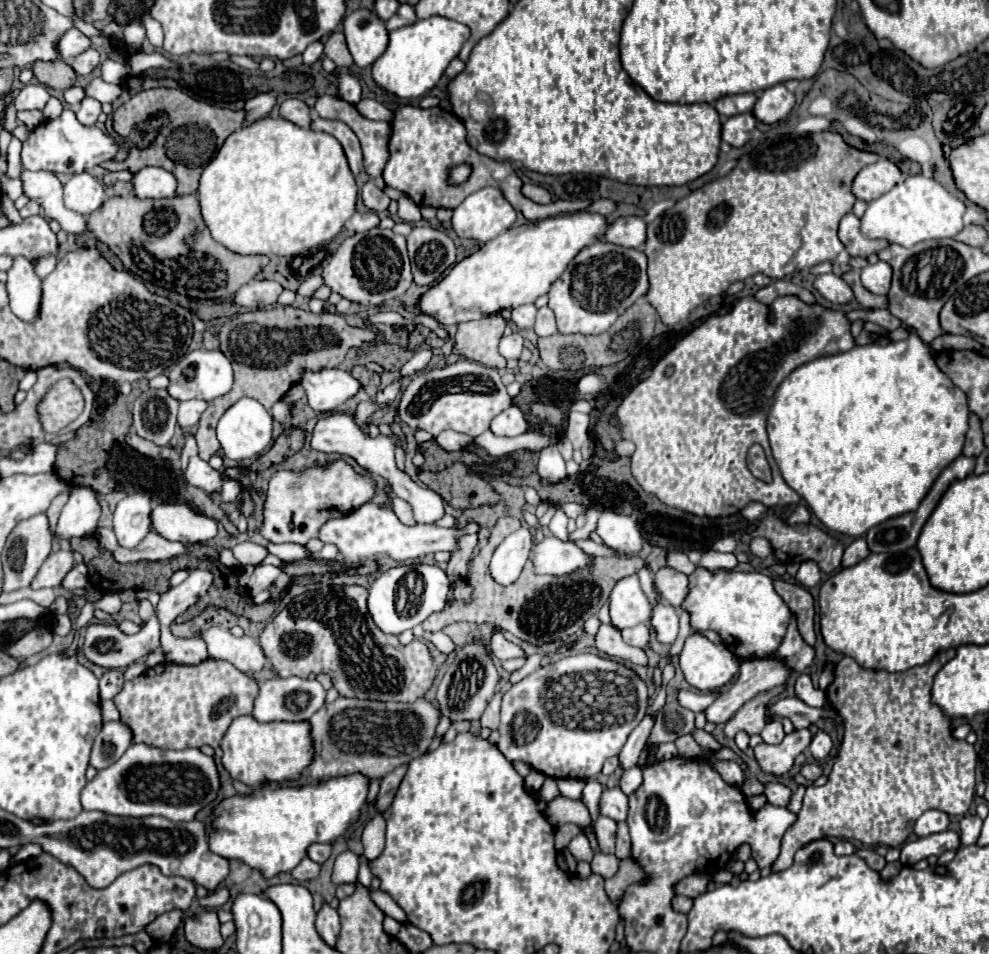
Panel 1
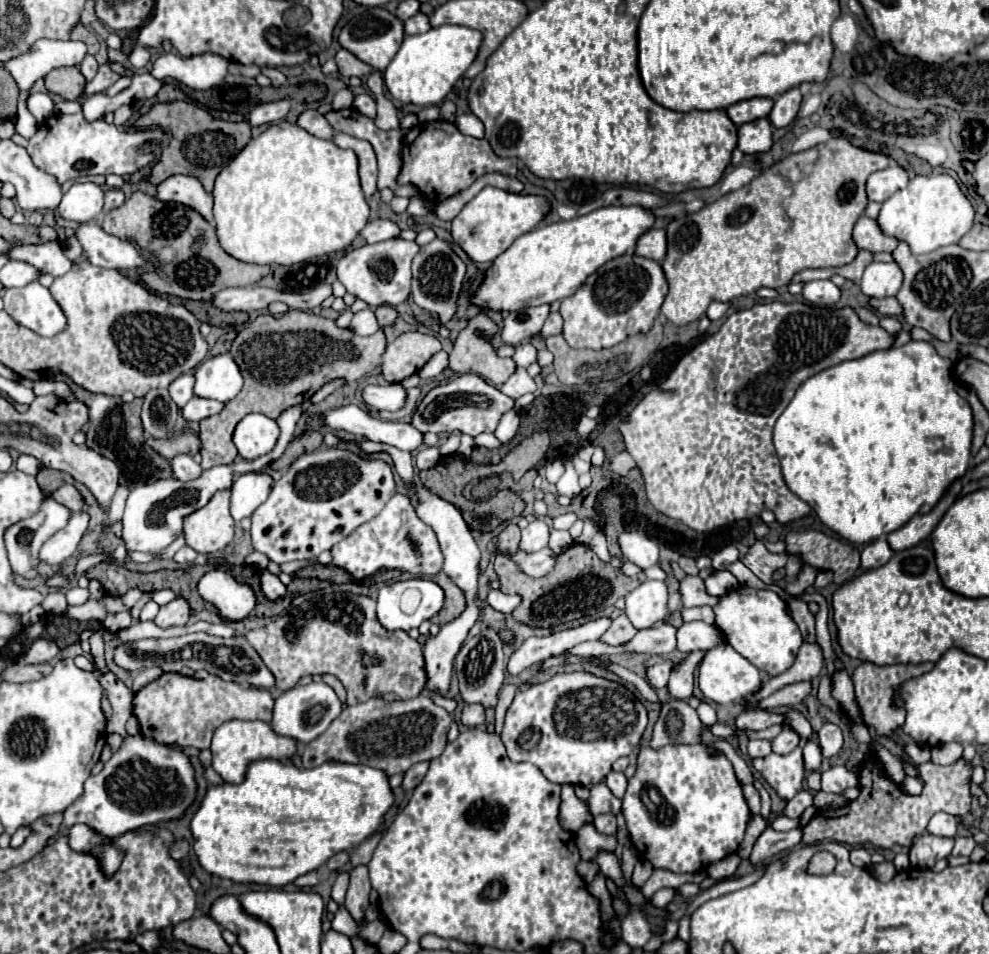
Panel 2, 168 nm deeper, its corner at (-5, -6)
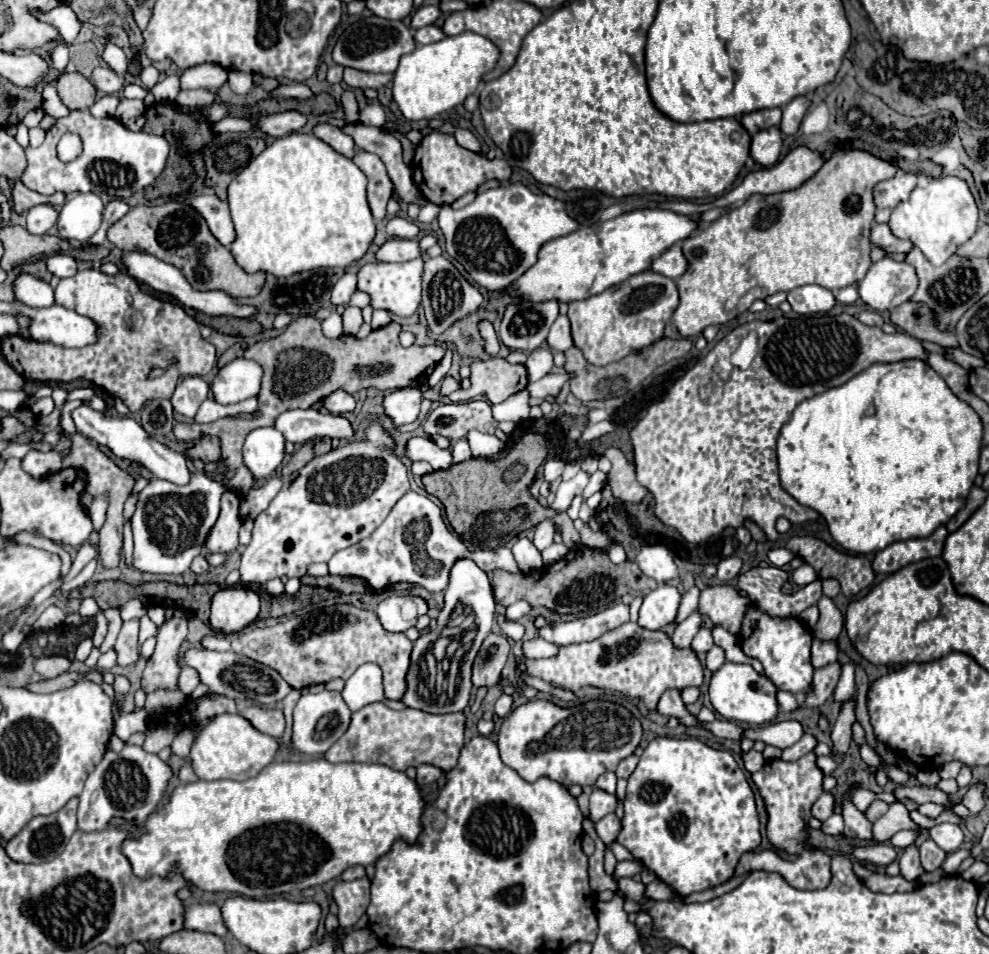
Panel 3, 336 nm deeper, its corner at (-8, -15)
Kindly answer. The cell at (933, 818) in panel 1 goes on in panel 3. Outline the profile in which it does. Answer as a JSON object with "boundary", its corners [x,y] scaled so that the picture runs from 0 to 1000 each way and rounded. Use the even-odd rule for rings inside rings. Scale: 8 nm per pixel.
{"boundary":[[[950,863],[938,869],[938,877],[957,894],[965,894],[973,882],[975,882],[975,873],[969,865],[965,863]]]}

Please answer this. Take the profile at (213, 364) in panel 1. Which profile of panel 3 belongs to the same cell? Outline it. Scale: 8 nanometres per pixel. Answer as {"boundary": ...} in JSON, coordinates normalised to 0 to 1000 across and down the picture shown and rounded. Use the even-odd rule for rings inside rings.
{"boundary":[[[245,374],[237,376],[229,385],[224,385],[212,401],[216,420],[231,425],[257,416],[263,410],[263,393],[265,385],[261,381]]]}

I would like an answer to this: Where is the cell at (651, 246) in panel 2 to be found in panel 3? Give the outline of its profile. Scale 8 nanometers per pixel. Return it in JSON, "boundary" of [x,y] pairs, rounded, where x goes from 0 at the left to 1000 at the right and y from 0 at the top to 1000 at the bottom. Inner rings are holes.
{"boundary":[[[686,255],[679,257],[677,261],[673,261],[667,269],[663,269],[659,274],[659,282],[663,286],[669,286],[669,288],[677,290],[677,292],[686,292],[694,284],[694,280],[696,280],[696,276],[694,276]]]}

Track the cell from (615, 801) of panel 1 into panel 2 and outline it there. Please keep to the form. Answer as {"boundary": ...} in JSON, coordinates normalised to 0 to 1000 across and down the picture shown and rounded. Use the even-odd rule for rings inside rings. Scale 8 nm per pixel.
{"boundary":[[[612,820],[598,824],[598,834],[596,834],[594,843],[596,843],[596,849],[600,855],[612,853],[612,851],[618,851],[618,853],[628,851],[628,839],[618,832],[618,828],[612,824]]]}

